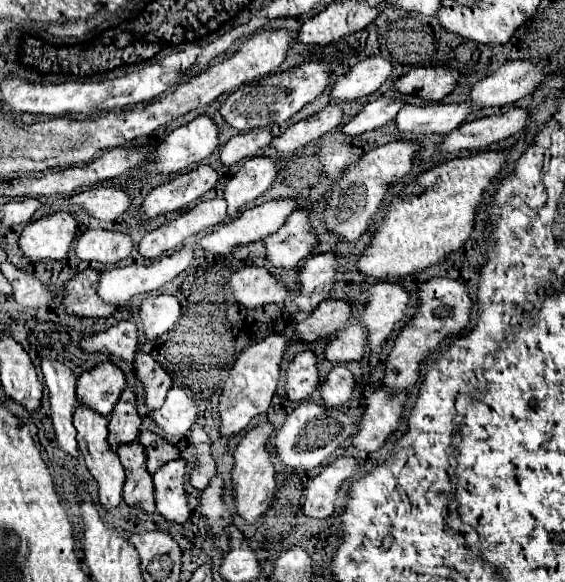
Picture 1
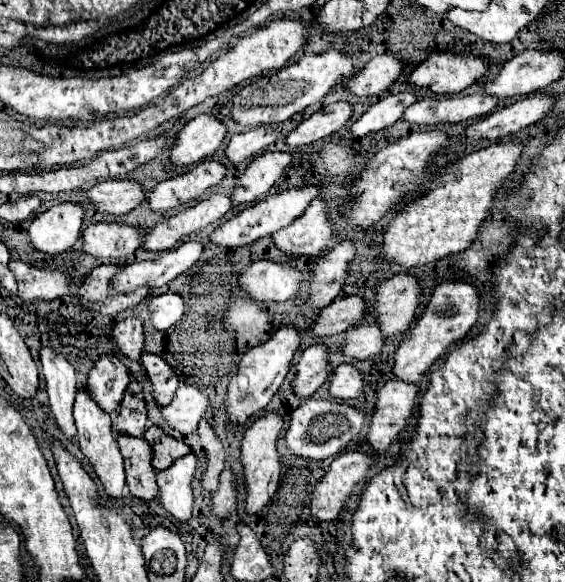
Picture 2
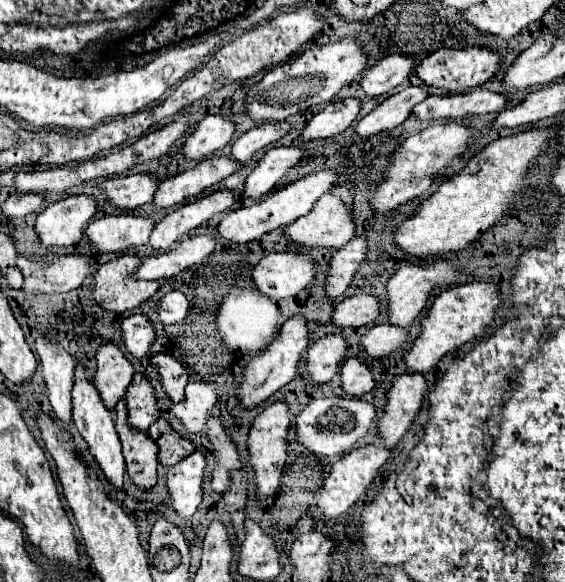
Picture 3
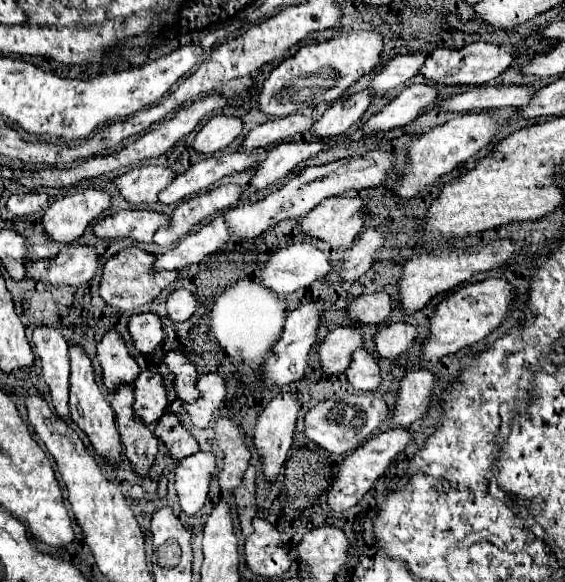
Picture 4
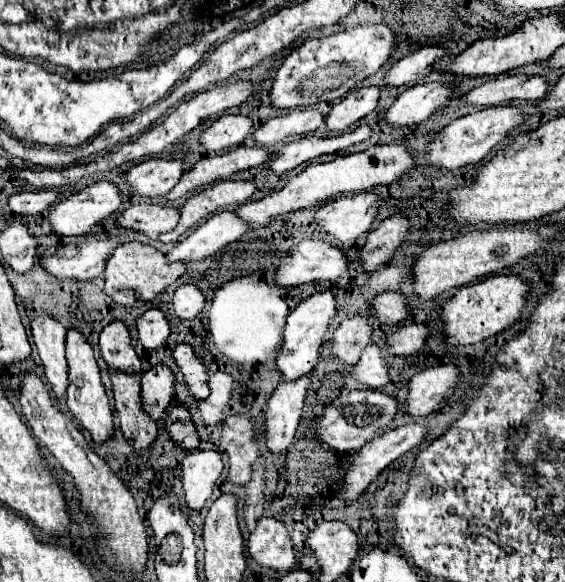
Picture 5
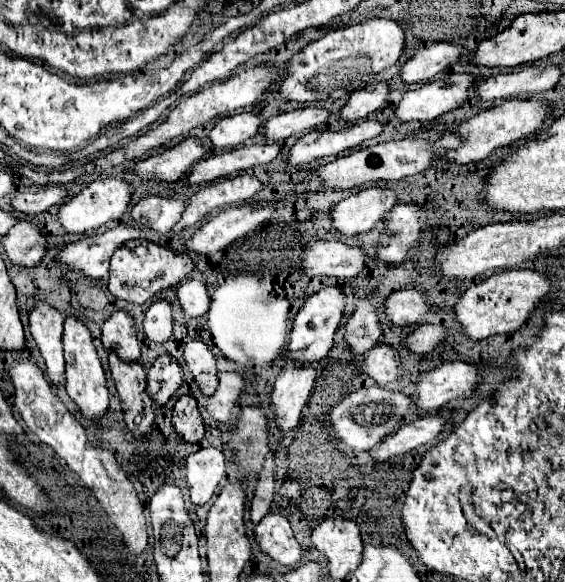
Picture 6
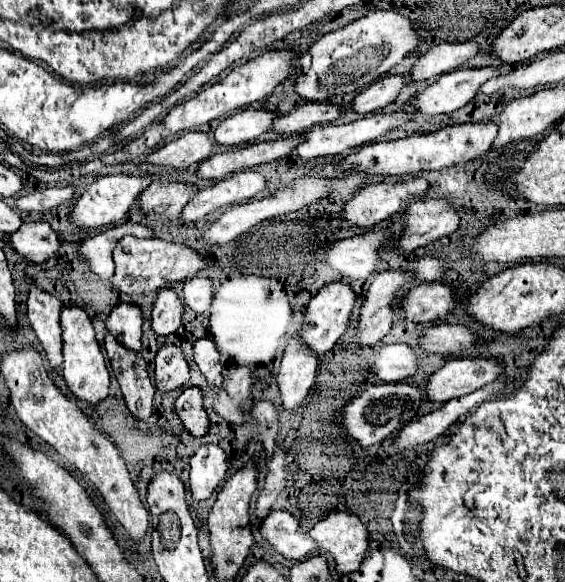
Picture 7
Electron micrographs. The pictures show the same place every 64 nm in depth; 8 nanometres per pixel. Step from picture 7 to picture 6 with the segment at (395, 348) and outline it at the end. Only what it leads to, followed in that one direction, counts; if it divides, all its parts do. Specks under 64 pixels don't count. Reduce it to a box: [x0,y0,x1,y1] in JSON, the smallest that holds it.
[362,344,400,386]

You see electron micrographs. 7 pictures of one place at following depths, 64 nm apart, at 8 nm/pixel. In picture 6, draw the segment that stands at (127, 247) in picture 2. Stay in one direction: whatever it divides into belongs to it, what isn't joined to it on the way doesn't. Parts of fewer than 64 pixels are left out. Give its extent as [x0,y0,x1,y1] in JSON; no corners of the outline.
[130,194,186,234]

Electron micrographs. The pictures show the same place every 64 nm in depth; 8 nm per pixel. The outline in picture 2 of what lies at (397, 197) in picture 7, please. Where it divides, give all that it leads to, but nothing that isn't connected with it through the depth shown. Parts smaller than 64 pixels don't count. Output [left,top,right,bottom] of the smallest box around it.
[272,198,332,260]

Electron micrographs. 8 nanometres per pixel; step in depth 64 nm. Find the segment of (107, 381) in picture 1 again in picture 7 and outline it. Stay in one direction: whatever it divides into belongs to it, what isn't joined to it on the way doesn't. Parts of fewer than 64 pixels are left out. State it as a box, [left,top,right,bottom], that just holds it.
[106,302,142,352]

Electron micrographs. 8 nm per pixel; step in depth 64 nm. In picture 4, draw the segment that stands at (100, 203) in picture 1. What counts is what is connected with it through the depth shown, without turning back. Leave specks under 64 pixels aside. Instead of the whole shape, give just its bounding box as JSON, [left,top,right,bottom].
[114,166,174,206]

